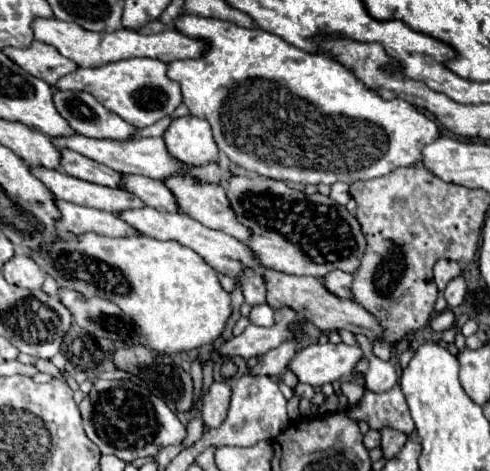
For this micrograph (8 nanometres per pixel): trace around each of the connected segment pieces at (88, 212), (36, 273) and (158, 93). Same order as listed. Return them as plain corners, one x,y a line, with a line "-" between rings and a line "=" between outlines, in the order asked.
56,200
56,206
60,208
60,218
56,220
56,232
66,234
84,234
84,232
96,232
104,236
132,236
138,234
132,226
128,226
124,220
120,220
112,212
78,206
66,200
=
16,254
14,258
10,258
4,264
2,274
10,284
16,284
26,290
40,290
44,282
44,272
26,254
=
128,58
128,60
106,64
102,68
78,68
72,74
66,74
64,78
60,78
56,88
86,90
92,96
96,96
96,100
102,106
116,112
120,118
128,120
128,124
142,128
142,126
152,126
154,122
172,114
182,102
180,84
176,84
174,80
168,80
166,70
168,70
168,64
162,60

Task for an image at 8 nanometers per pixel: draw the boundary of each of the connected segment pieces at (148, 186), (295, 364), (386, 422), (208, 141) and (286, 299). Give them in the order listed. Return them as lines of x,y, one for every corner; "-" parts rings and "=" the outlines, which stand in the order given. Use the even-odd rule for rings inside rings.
122,174
122,176
124,176
124,180
120,180
120,188
138,196
146,206
152,206
160,212
164,212
164,210
178,212
176,200
170,190
166,192
164,182
152,180
148,176
136,176
136,174
=
310,344
296,350
296,356
288,362
300,382
306,382
314,388
324,386
326,382
336,382
352,374
356,362
362,358
358,346
348,344
=
400,386
382,394
366,390
360,404
356,408
348,408
346,414
354,420
366,420
372,430
382,430
384,426
396,428
404,434
412,434
416,430
=
184,116
172,120
164,132
164,142
168,152
172,152
176,160
188,164
190,168
218,162
218,146
212,138
210,124
202,118
=
266,268
262,272
262,278
266,282
266,302
272,308
282,308
288,306
292,308
296,314
304,312
304,316
308,316
308,322
314,324
318,330
322,332
330,332
330,330
350,330
352,334
362,332
366,334
370,340
380,336
380,324
374,320
372,314
368,314
360,304
356,304
354,300
340,300
338,296
330,294
320,278
314,276
290,276
272,268

